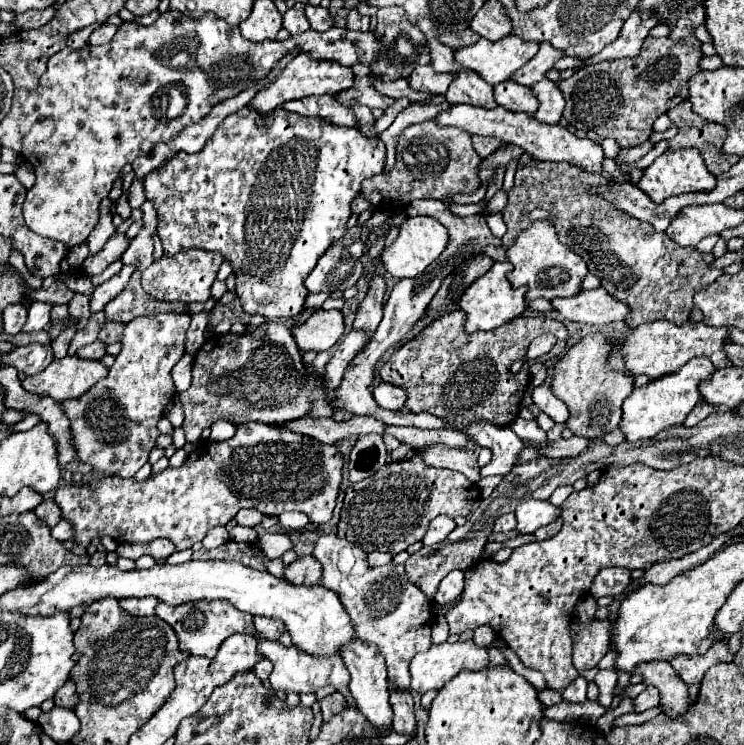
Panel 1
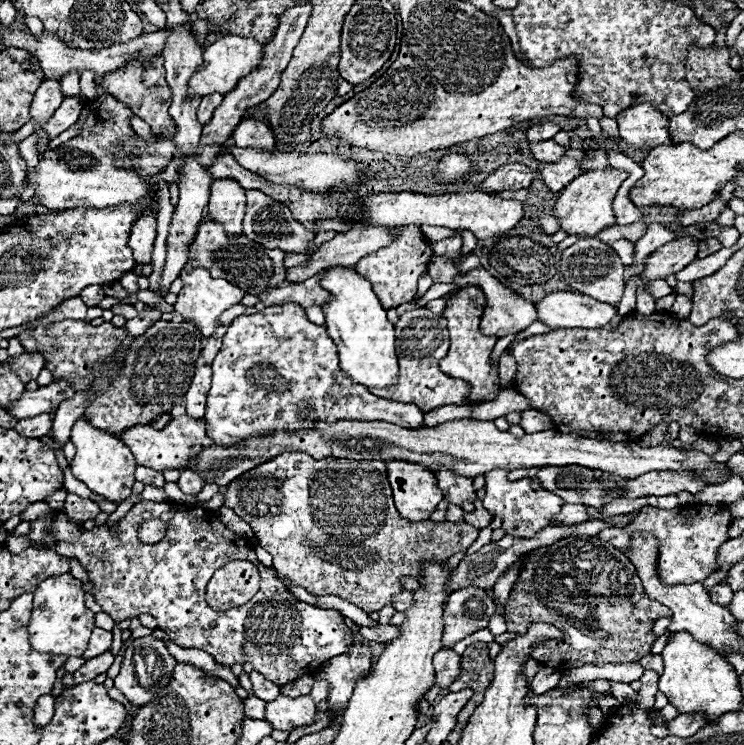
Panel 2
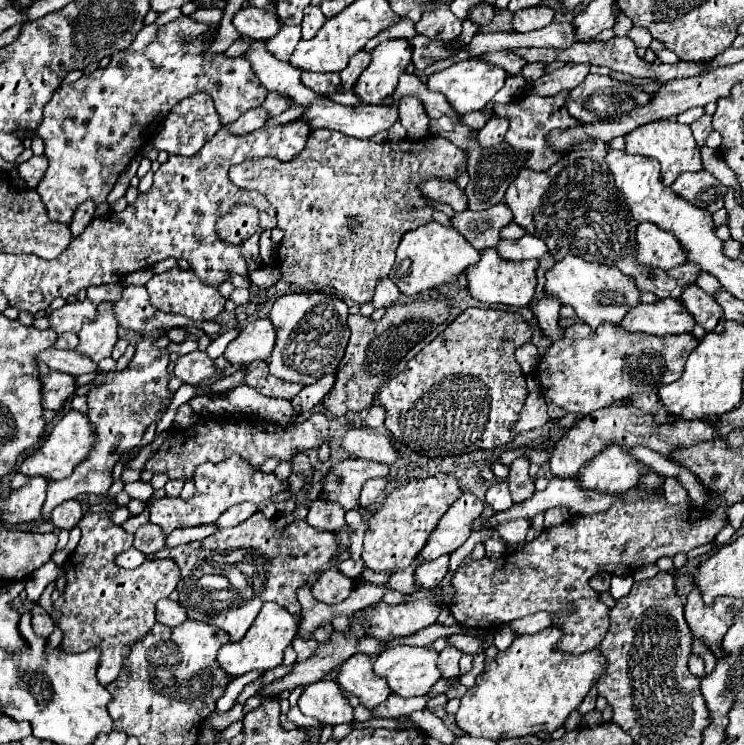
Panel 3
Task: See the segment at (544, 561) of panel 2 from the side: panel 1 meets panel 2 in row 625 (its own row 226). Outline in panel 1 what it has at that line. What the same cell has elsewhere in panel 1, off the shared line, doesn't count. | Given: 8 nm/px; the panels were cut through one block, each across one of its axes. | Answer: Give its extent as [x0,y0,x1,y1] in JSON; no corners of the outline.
[502,160,724,328]

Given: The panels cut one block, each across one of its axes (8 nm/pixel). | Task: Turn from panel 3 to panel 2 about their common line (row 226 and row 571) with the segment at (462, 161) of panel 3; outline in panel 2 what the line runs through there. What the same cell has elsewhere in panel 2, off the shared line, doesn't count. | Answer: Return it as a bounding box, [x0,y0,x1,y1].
[224,452,478,614]

